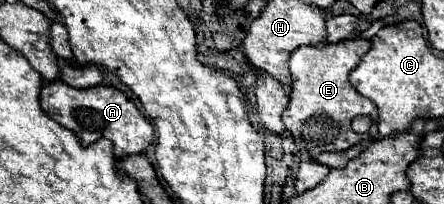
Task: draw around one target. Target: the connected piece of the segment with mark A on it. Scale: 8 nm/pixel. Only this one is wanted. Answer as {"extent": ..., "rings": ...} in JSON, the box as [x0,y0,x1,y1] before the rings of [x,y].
{"extent":[41,79,155,159],"rings":[[[61,79],[51,81],[41,89],[41,109],[57,123],[71,129],[81,139],[83,145],[91,145],[101,137],[113,141],[113,151],[119,159],[127,155],[145,153],[145,149],[153,143],[155,135],[153,125],[141,115],[141,111],[123,91],[109,85],[75,89]]]}

